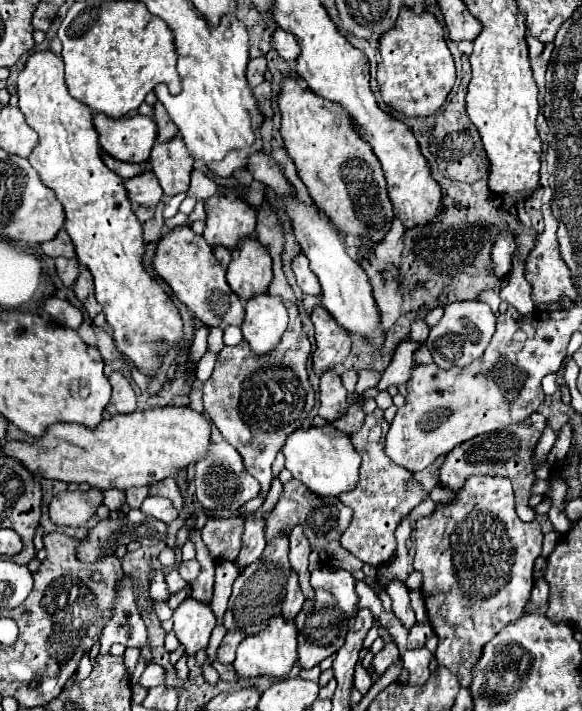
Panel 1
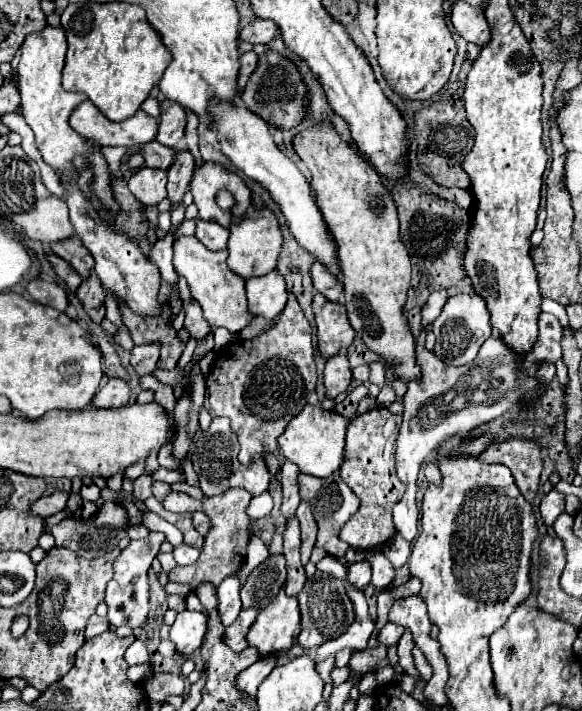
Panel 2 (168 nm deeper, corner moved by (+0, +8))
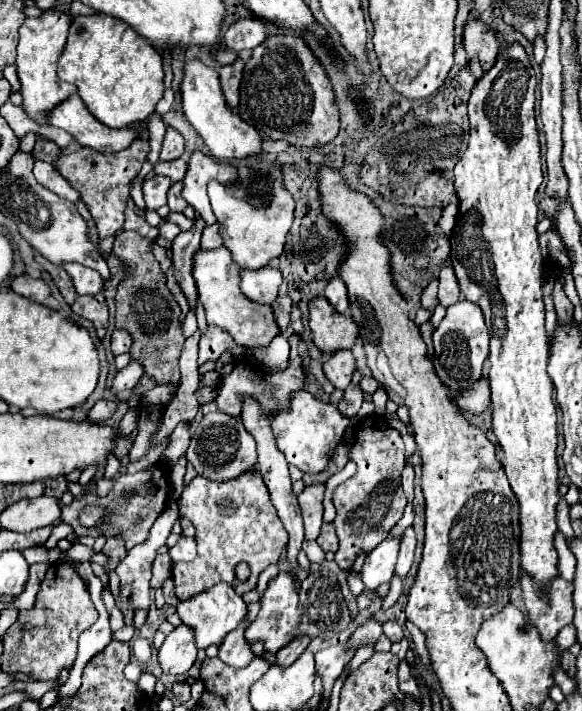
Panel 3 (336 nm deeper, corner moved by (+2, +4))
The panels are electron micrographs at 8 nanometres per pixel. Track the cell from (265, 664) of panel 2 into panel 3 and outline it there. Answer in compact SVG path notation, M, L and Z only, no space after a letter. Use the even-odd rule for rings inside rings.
M300 636L300 638L294 638L290 644L286 644L284 648L280 648L280 652L276 652L276 656L274 656L274 664L278 664L278 666L290 666L302 652L304 652L304 648L308 646L308 642L310 642L310 638L308 636Z

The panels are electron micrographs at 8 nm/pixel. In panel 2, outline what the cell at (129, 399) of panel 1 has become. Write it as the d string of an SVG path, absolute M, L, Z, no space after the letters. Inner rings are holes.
M110 378L92 398L92 406L96 408L120 408L126 406L130 398L130 388L120 378Z

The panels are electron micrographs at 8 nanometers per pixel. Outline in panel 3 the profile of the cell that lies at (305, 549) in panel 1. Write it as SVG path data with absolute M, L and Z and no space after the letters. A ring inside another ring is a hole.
M306 486L304 492L298 496L298 504L304 518L304 540L314 542L320 536L322 526L322 498L324 486Z

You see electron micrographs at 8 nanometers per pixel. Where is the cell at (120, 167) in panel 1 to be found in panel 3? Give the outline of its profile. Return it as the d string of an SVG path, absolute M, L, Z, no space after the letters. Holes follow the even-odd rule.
M176 158L176 160L170 160L170 162L156 162L154 172L168 176L172 182L178 182L178 180L184 180L186 162L184 162L184 158Z

